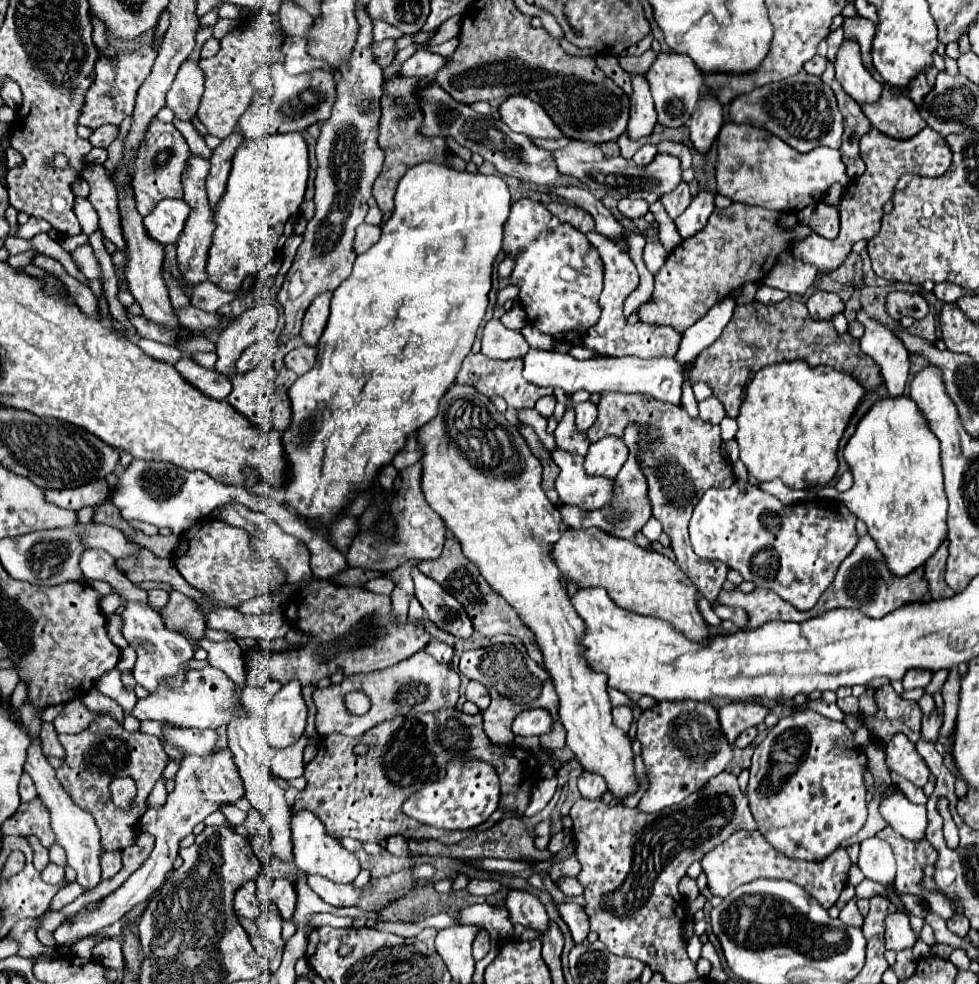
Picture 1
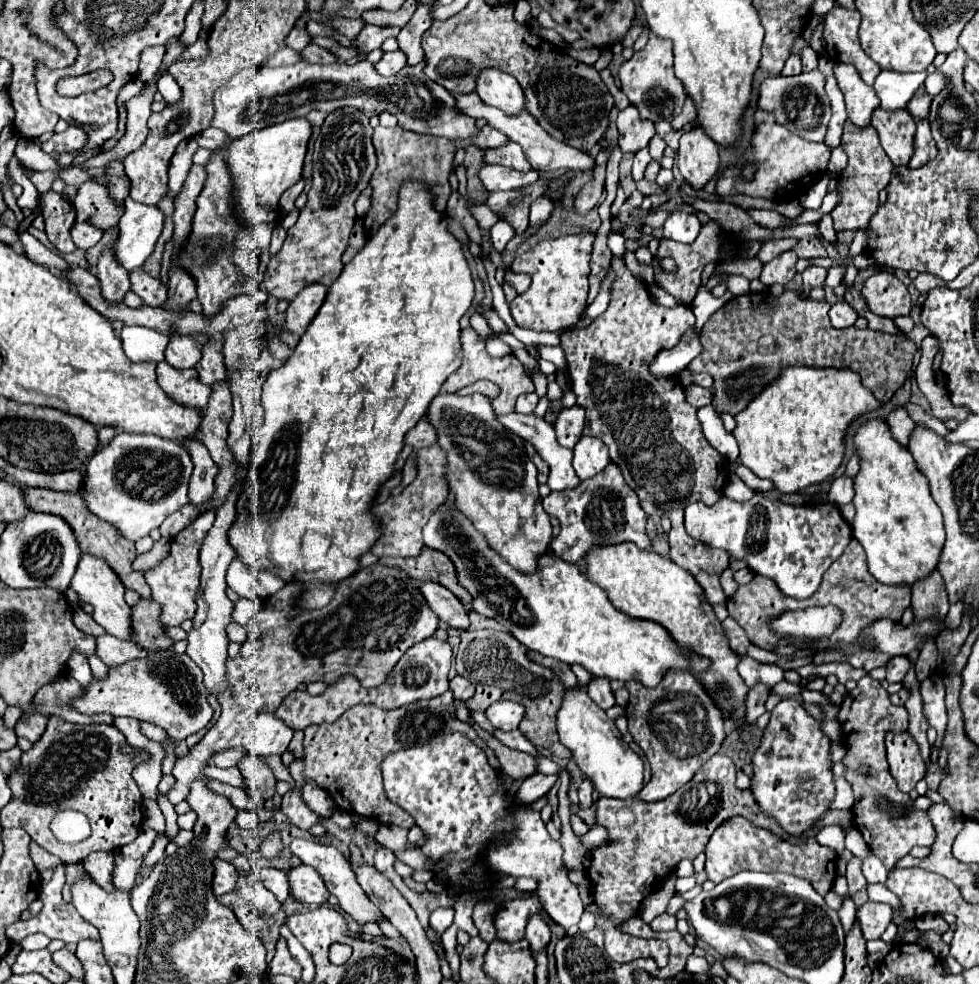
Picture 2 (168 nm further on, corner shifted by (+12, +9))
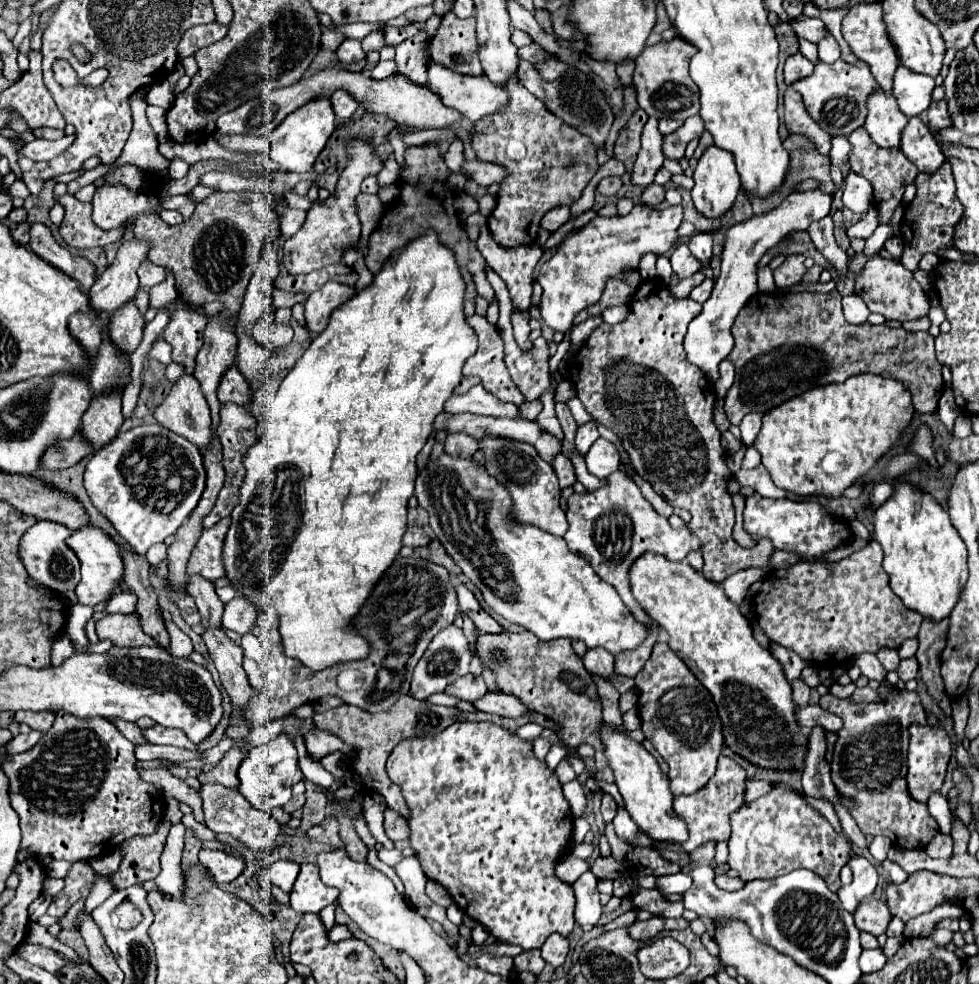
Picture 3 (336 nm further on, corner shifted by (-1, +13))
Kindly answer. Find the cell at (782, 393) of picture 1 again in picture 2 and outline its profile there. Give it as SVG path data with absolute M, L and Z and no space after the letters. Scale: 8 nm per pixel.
M782 368L782 372L768 382L766 388L762 388L762 392L738 416L734 416L736 428L732 434L740 446L738 460L756 476L772 480L780 492L798 492L806 486L820 484L830 478L842 462L842 438L848 424L858 414L878 406L880 402L872 396L872 392L862 388L858 374L846 368Z

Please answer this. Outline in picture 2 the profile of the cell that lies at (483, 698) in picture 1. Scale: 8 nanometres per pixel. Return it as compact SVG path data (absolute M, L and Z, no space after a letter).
M458 674L450 680L450 690L454 698L460 698L460 700L468 700L474 696L474 686L464 676L458 676Z

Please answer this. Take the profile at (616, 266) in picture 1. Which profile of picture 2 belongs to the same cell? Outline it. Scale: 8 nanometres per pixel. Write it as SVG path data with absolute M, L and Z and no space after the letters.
M612 256L612 270L614 280L610 286L610 304L608 310L592 320L584 328L570 328L562 332L562 350L568 364L568 376L570 376L570 388L578 396L578 406L586 408L586 428L584 434L598 436L608 448L610 458L614 464L620 466L624 480L634 488L634 492L640 498L640 506L650 516L666 516L672 522L670 528L670 560L676 562L680 568L688 570L694 580L702 586L704 596L710 606L726 604L728 598L724 590L720 588L720 574L728 568L728 554L726 552L708 552L704 544L698 544L692 540L682 524L684 508L694 502L702 500L706 504L714 504L718 496L722 496L724 488L724 464L726 464L726 478L728 478L728 462L720 456L718 450L710 446L710 442L702 434L702 426L696 418L696 408L692 408L684 400L684 390L676 390L678 382L674 378L670 380L656 380L646 372L646 360L650 356L656 356L656 352L664 348L674 348L686 328L694 326L694 314L686 306L674 306L666 308L660 306L650 298L648 288L632 276L632 272L626 268L624 260L620 256Z

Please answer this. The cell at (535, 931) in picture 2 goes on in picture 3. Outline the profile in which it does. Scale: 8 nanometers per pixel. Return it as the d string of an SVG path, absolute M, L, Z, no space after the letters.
M549 936L547 942L541 948L541 958L551 964L553 968L559 968L565 962L565 956L569 952L569 942L563 936Z

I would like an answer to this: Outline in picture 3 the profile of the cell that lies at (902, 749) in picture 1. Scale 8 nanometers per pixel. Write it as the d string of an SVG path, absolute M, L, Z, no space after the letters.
M911 726L911 744L909 744L909 772L907 772L907 784L909 794L917 802L927 802L931 792L939 792L947 774L947 766L951 760L953 742L951 736L943 728L931 728L931 726Z

